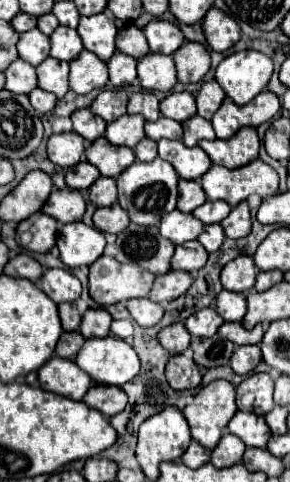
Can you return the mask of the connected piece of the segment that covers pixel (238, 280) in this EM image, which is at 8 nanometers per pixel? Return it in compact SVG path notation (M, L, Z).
M240 255L234 261L222 267L222 287L234 293L248 293L254 287L258 269L254 267L252 257Z

